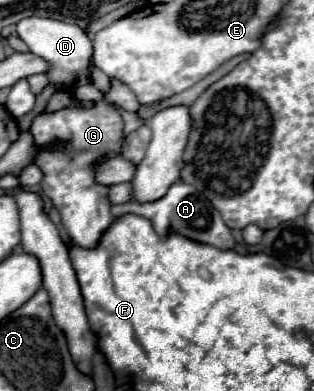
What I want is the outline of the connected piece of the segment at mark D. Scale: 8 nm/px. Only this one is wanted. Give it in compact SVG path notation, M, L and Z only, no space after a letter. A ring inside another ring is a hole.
M30 16L30 18L22 18L16 24L16 34L20 40L24 40L28 44L30 52L34 52L36 56L40 56L52 64L52 68L48 70L50 82L64 84L66 88L74 88L78 84L90 82L88 64L90 64L90 56L92 56L92 42L86 36L86 32L80 30L78 26L72 26L66 22L56 22L52 18Z

